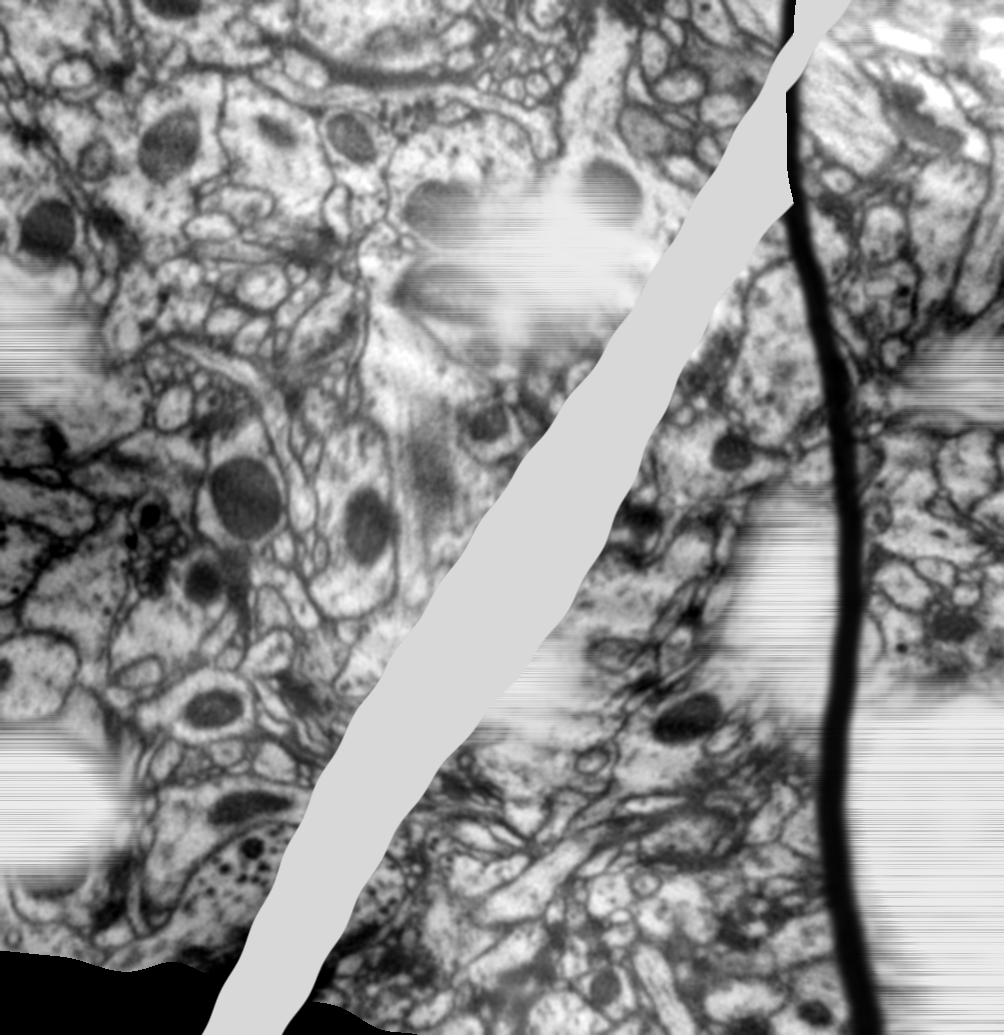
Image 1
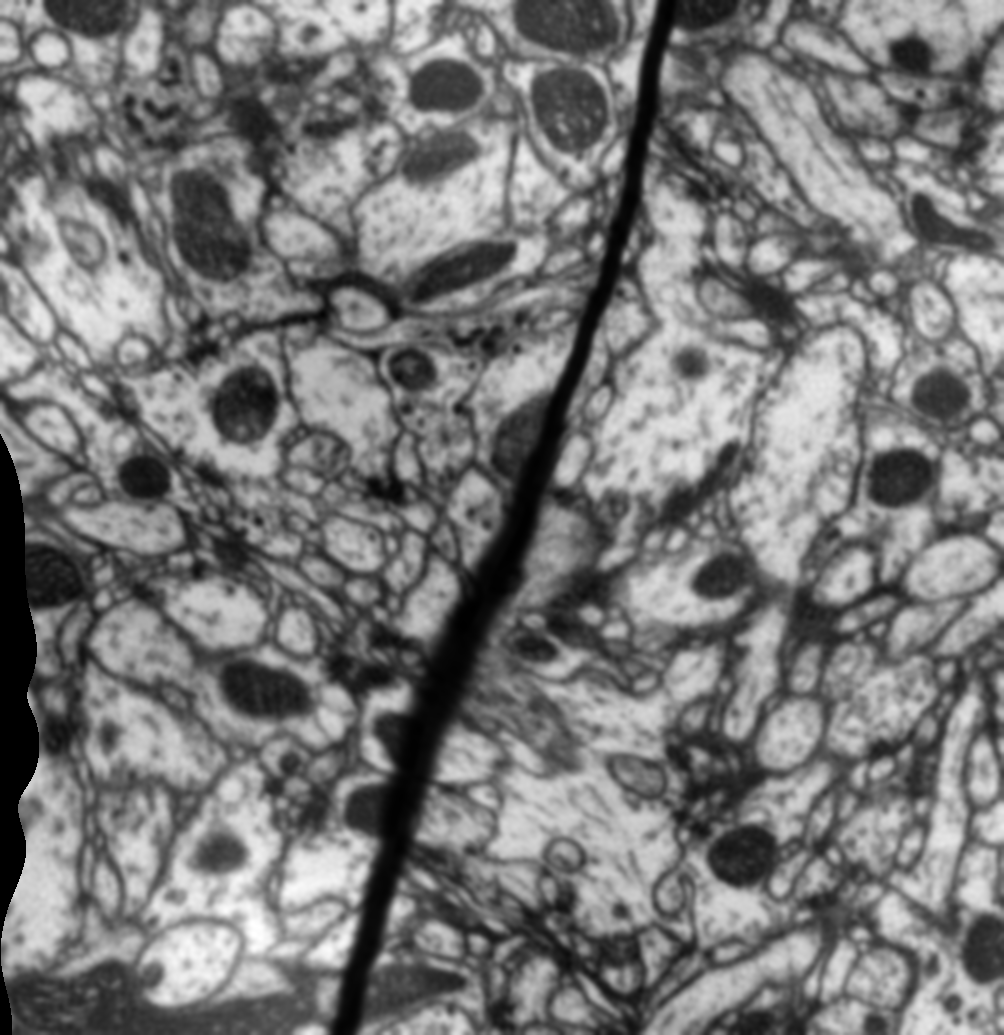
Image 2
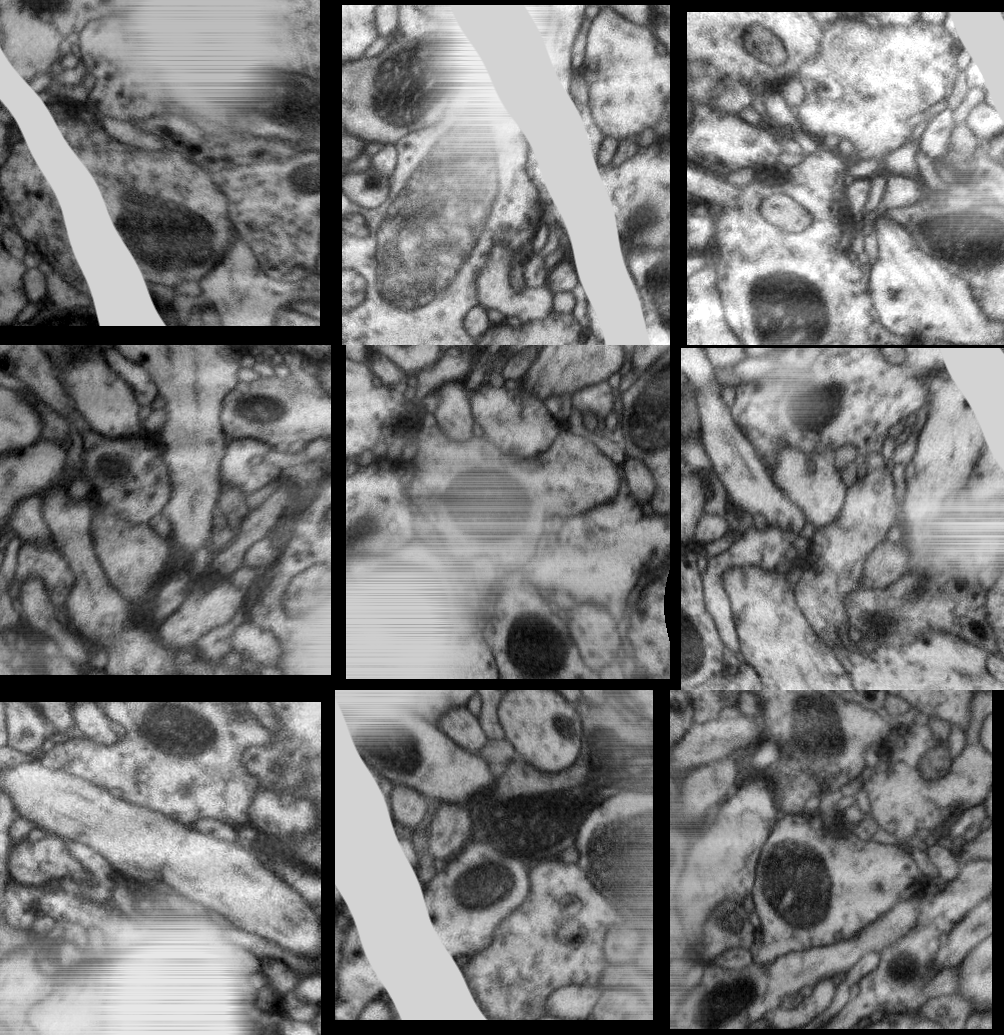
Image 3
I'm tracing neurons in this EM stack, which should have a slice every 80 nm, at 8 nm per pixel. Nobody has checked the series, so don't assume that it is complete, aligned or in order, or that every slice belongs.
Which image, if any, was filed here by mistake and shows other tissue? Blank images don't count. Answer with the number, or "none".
none

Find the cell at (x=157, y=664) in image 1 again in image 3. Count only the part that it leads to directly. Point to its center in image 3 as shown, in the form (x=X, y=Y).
(x=464, y=728)

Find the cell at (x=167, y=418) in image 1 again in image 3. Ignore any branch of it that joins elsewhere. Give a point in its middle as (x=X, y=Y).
(x=453, y=415)

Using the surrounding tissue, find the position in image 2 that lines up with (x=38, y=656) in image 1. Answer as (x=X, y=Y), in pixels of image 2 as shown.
(x=186, y=953)

